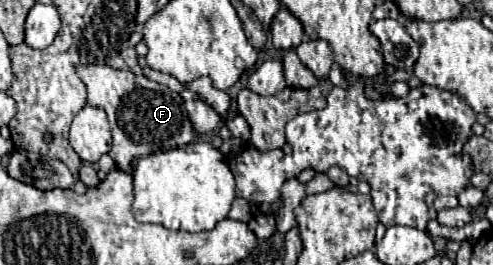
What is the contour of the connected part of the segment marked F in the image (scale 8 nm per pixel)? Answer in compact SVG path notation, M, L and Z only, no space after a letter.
M87 65L79 67L77 73L87 87L87 103L99 105L109 115L109 125L113 133L109 155L115 159L119 169L133 171L135 161L141 159L141 155L183 147L195 141L197 133L187 117L183 99L167 85L155 83L147 77L139 77L137 83L133 71L117 71L109 65Z

